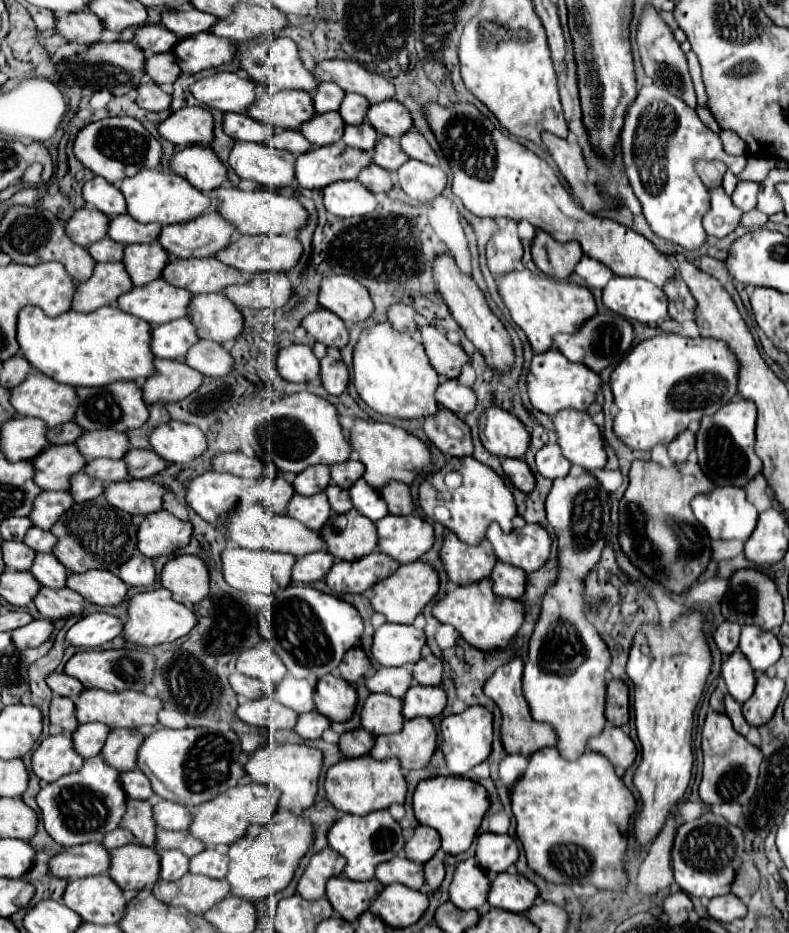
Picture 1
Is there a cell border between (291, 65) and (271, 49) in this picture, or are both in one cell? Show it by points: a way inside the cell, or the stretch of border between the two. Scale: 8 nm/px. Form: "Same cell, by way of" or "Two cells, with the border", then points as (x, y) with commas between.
Same cell, by way of (279, 58)

